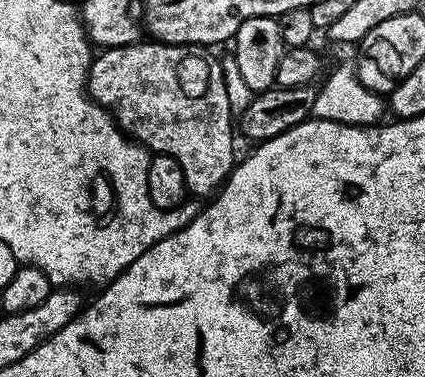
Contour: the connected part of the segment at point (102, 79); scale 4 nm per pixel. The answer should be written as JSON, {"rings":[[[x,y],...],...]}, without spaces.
{"rings":[[[143,43],[126,45],[125,47],[117,47],[116,49],[103,49],[102,52],[92,60],[91,68],[87,71],[87,91],[92,101],[96,105],[106,109],[115,119],[116,125],[123,130],[126,136],[132,141],[146,147],[152,154],[168,153],[173,159],[177,159],[177,163],[183,165],[185,171],[185,179],[187,180],[187,188],[192,194],[195,193],[199,197],[210,198],[226,182],[231,176],[232,169],[237,164],[237,156],[235,157],[235,141],[231,138],[231,118],[233,112],[229,105],[229,98],[226,95],[226,81],[223,78],[223,69],[220,65],[220,58],[214,57],[210,48],[201,45],[168,45],[166,43],[152,44],[152,49],[146,49]]]}

